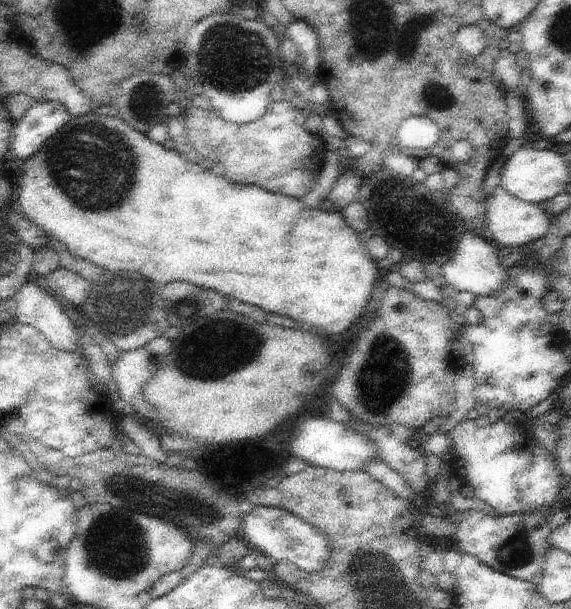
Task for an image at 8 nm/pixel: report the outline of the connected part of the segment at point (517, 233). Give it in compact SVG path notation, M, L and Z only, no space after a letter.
M502 184L498 185L487 198L487 212L487 227L493 232L494 243L498 247L521 247L538 240L544 236L553 219L549 213L538 206L538 203L519 199L508 192Z

